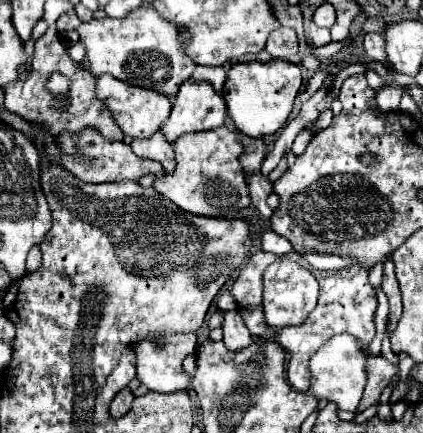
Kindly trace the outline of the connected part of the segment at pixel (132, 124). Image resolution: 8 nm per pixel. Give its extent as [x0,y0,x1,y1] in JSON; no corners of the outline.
[94,75,172,139]

